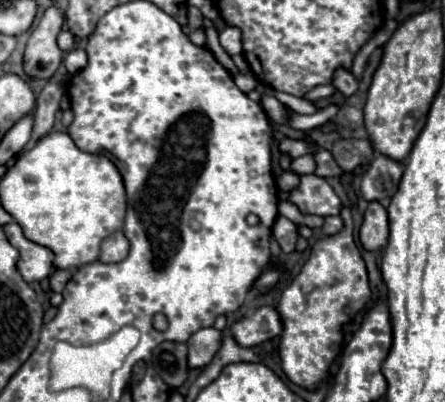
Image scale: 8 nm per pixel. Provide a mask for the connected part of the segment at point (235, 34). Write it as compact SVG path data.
M225 27L219 35L219 41L229 55L241 53L241 31L237 27Z

